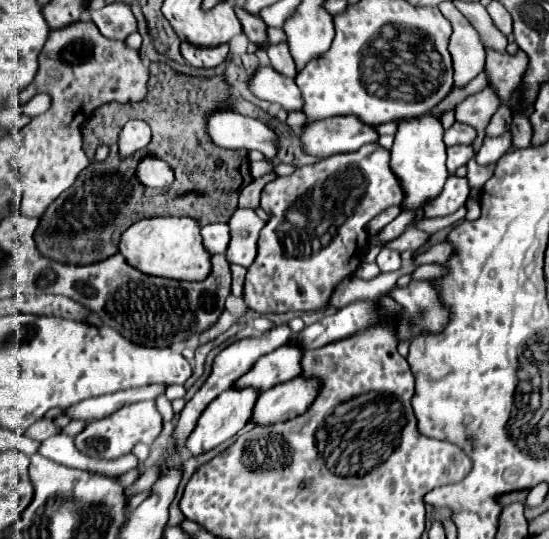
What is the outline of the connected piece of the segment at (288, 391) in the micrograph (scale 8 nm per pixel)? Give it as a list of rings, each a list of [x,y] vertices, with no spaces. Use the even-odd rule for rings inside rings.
[[[301,376],[277,384],[275,388],[263,392],[257,398],[251,422],[255,426],[269,426],[303,414],[311,404],[311,398],[315,398],[317,388],[319,388],[317,380],[305,380]]]

